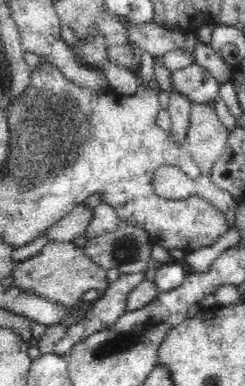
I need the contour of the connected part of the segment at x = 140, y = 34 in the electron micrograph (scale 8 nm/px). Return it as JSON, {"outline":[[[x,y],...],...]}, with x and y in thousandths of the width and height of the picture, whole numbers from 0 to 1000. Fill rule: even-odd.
{"outline":[[[494,57],[518,73],[527,109],[559,109],[592,135],[608,135],[633,150],[673,145],[698,130],[755,130],[780,135],[780,145],[804,145],[796,119],[812,109],[804,88],[788,83],[690,83],[633,57],[600,62],[535,62],[535,57]]]}

